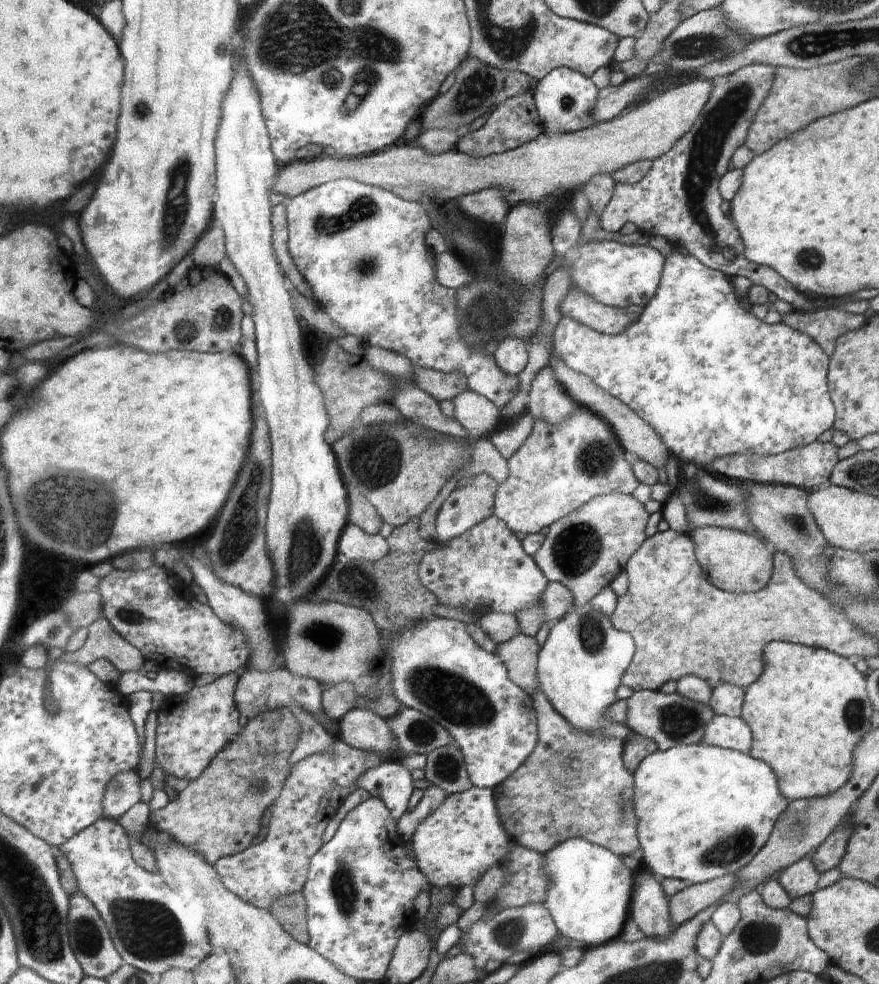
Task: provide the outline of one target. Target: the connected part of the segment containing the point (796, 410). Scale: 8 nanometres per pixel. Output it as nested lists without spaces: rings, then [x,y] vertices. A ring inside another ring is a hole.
[[[675,249],[666,260],[656,296],[645,306],[640,318],[628,330],[609,335],[595,331],[573,318],[561,317],[552,333],[552,338],[553,352],[550,364],[558,357],[563,358],[571,369],[589,376],[600,388],[629,405],[639,417],[642,417],[656,429],[658,436],[664,441],[665,447],[674,453],[681,465],[692,462],[697,467],[710,469],[710,464],[716,459],[728,455],[741,455],[742,453],[777,455],[784,451],[812,444],[822,432],[832,429],[834,406],[832,406],[832,400],[830,400],[830,394],[826,388],[828,356],[824,354],[821,345],[806,333],[790,328],[789,325],[784,324],[784,321],[771,325],[760,320],[757,316],[752,316],[734,298],[732,286],[728,284],[728,280],[720,274],[720,271],[702,264],[702,261],[695,256],[683,255]]]

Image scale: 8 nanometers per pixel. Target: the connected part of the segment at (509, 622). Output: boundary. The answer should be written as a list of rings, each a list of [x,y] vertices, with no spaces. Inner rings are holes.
[[[490,611],[478,615],[476,624],[483,628],[483,631],[496,642],[497,646],[522,633],[517,616],[514,613]]]

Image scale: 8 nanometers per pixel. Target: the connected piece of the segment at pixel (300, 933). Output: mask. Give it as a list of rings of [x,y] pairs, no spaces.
[[[301,891],[278,899],[268,911],[277,917],[294,940],[308,944],[310,940],[308,906],[305,904],[305,895]]]

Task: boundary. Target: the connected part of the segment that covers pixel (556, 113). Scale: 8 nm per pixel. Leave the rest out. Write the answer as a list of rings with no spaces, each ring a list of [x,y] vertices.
[[[556,67],[544,79],[537,81],[532,91],[545,129],[555,133],[569,133],[581,131],[595,123],[593,106],[597,103],[599,92],[592,80],[582,73],[568,67]]]

